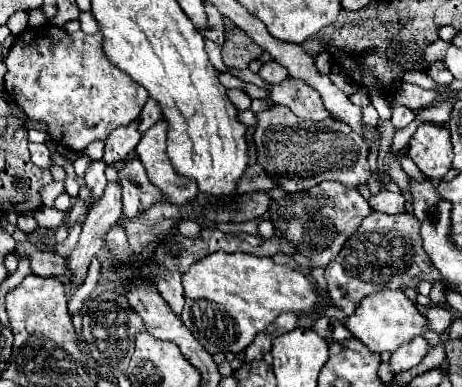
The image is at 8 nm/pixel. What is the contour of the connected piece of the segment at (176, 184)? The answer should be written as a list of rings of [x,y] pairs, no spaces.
[[[162,118],[142,134],[142,140],[136,146],[136,152],[142,164],[146,166],[150,180],[162,190],[166,200],[182,206],[194,200],[194,196],[198,194],[198,188],[192,178],[180,176],[174,170],[166,154],[166,134],[168,134],[168,122]]]

